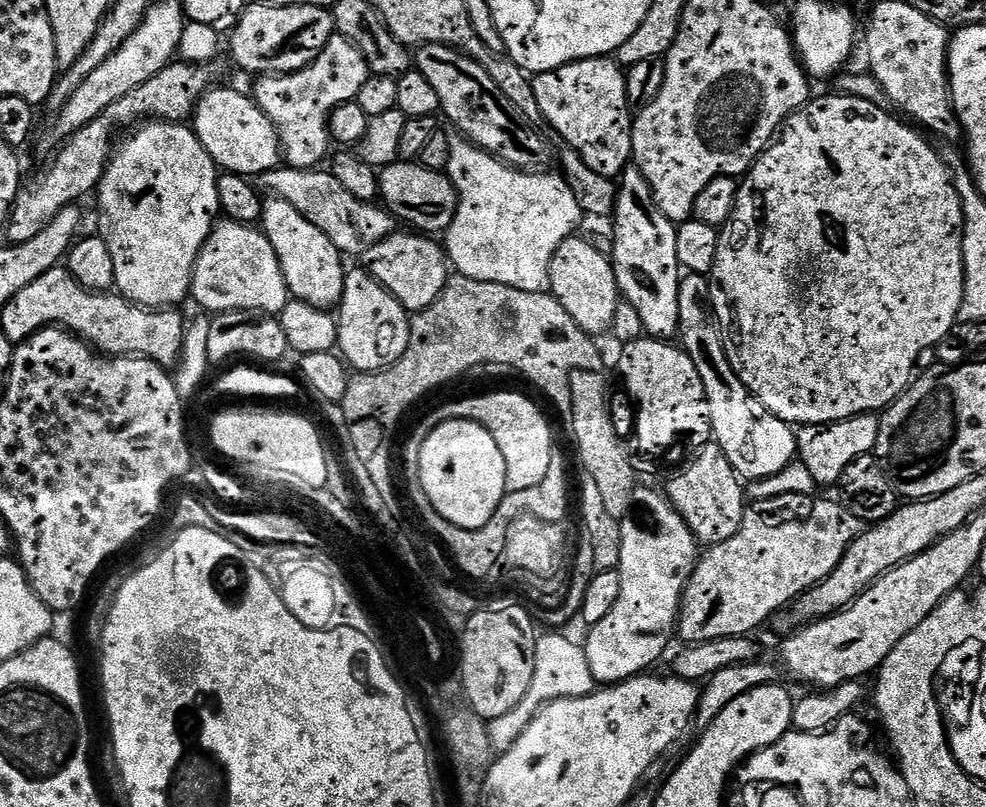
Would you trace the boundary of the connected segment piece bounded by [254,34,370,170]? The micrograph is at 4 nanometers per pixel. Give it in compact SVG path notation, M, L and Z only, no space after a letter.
M339 34L326 42L322 54L297 72L285 76L261 76L255 81L254 99L270 120L280 139L280 154L289 168L316 170L329 155L328 117L335 108L355 100L358 90L366 86L370 69L362 53Z

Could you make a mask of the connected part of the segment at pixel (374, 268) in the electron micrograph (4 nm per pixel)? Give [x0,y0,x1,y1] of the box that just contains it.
[362,230,450,314]

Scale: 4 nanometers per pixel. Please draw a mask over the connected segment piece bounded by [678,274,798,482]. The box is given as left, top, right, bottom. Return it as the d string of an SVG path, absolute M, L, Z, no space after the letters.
M688 274L681 279L678 294L678 344L690 362L694 362L694 370L698 370L698 378L702 378L704 383L715 443L720 445L726 458L730 458L730 466L734 466L737 476L748 482L765 480L786 470L786 466L797 459L796 432L793 425L768 412L766 406L762 406L762 402L749 393L738 374L734 374L724 349L721 329L714 323L713 313L706 303L709 288L709 281L703 276Z

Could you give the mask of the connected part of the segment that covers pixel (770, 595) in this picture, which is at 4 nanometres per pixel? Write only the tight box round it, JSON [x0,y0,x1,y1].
[678,499,866,645]

